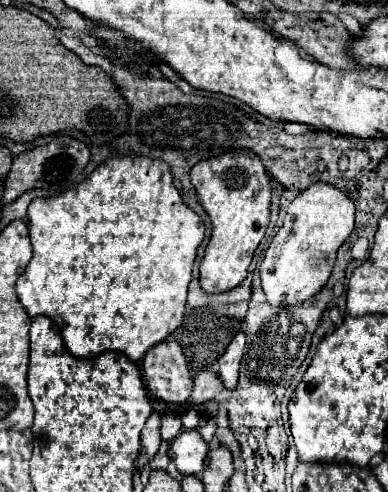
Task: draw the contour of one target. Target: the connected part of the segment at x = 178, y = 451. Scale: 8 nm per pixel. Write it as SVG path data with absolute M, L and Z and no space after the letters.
M184 430L176 440L170 442L168 456L172 458L178 472L184 476L198 476L204 470L208 444L196 430Z

